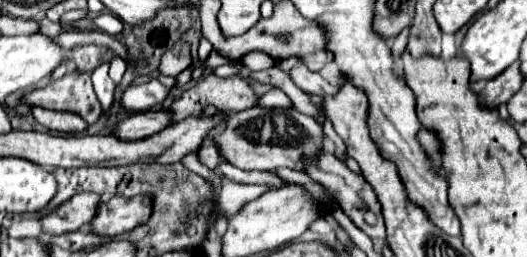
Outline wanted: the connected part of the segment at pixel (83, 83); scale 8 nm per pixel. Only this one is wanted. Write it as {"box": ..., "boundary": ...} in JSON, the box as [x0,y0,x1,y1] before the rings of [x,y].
{"box":[25,74,99,124],"boundary":[[[67,74],[63,80],[53,80],[49,86],[25,94],[25,102],[31,106],[75,112],[87,124],[99,120],[99,100],[93,92],[89,74]]]}

